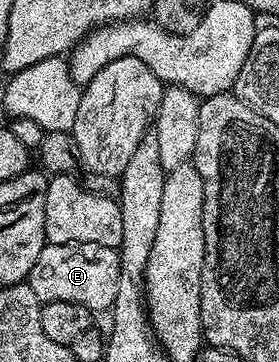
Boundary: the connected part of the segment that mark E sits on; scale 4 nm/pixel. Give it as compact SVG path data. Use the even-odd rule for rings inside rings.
M95 242L74 244L46 243L44 250L35 258L27 283L35 290L35 298L47 302L79 302L79 306L94 314L112 309L115 293L119 290L121 257L118 249L99 246Z

